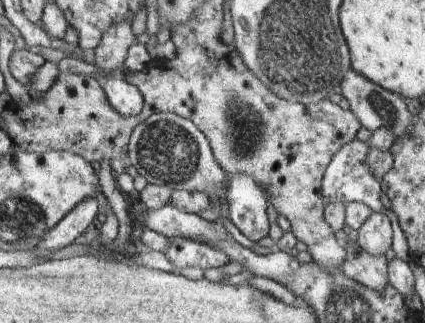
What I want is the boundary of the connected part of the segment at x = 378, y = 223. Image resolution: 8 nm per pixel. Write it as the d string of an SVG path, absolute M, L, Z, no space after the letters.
M373 211L372 217L359 229L357 235L361 250L368 251L370 255L386 255L392 247L392 221L384 213Z

